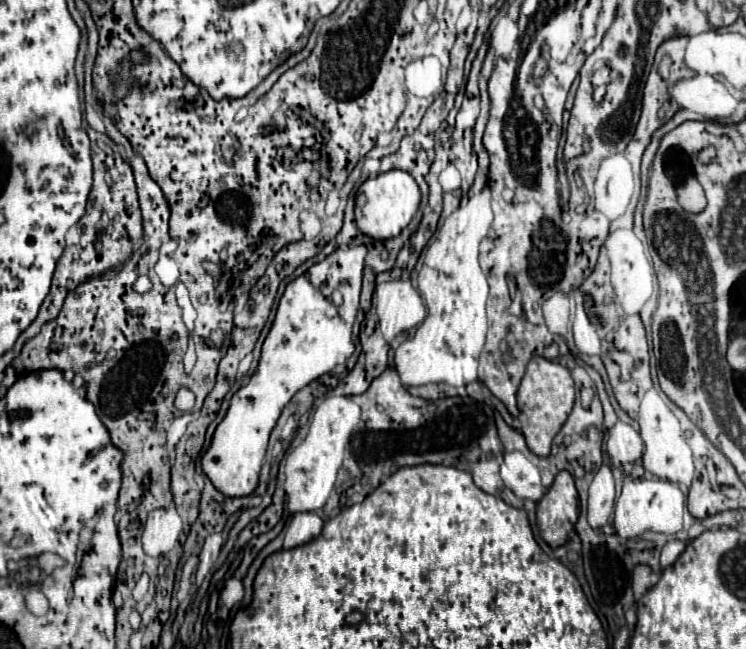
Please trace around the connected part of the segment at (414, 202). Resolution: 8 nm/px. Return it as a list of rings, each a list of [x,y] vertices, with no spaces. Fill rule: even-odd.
[[[393,169],[387,173],[379,173],[375,177],[369,177],[361,187],[359,187],[359,199],[361,203],[355,205],[355,221],[357,227],[371,239],[377,241],[385,241],[391,237],[397,237],[413,219],[413,215],[419,209],[421,203],[421,191],[415,183],[415,179],[411,179],[411,175],[407,175],[405,171]]]

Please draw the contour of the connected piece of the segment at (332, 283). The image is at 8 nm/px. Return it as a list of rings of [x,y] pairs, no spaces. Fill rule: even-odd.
[[[363,245],[337,249],[287,285],[273,327],[263,343],[259,367],[249,383],[231,397],[229,411],[217,425],[211,447],[201,457],[203,473],[219,491],[223,491],[223,495],[245,497],[255,491],[269,435],[283,407],[299,389],[353,355],[355,345],[351,339],[351,327],[359,311],[365,255],[367,247]]]

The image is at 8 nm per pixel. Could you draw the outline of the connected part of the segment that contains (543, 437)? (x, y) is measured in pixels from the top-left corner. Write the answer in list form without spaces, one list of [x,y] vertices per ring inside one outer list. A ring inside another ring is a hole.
[[[533,357],[527,365],[525,377],[517,391],[517,405],[519,405],[519,421],[521,421],[521,433],[527,441],[527,447],[539,455],[547,457],[551,451],[551,441],[563,427],[565,419],[569,417],[575,401],[575,387],[573,377],[567,367],[549,361],[545,357]]]

